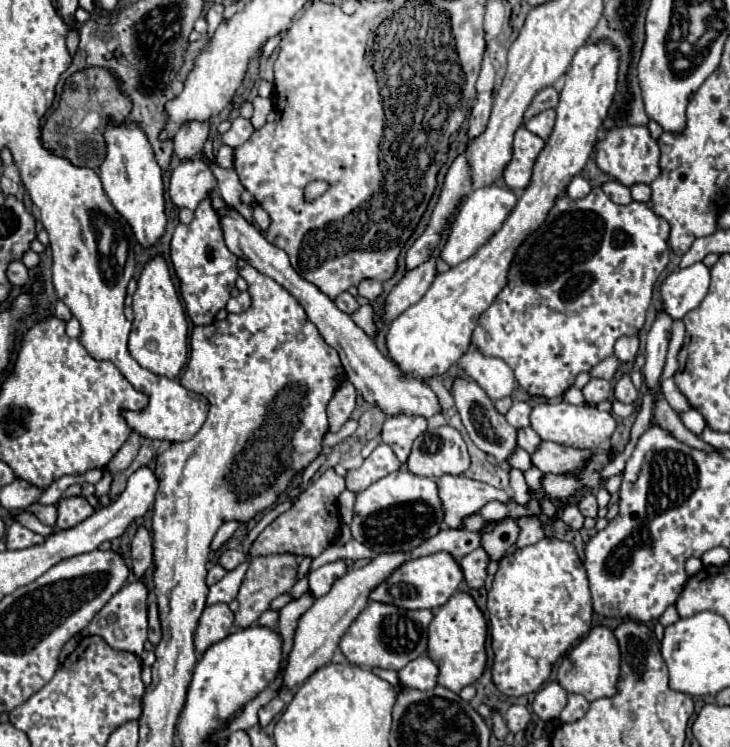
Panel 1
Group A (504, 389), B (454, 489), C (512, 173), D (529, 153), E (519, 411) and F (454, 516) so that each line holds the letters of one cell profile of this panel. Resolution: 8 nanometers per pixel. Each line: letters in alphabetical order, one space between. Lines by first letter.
A
B F
C D
E

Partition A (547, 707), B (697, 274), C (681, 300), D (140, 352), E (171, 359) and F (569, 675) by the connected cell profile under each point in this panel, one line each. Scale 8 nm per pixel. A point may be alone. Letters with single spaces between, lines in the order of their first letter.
A
B C
D E
F

